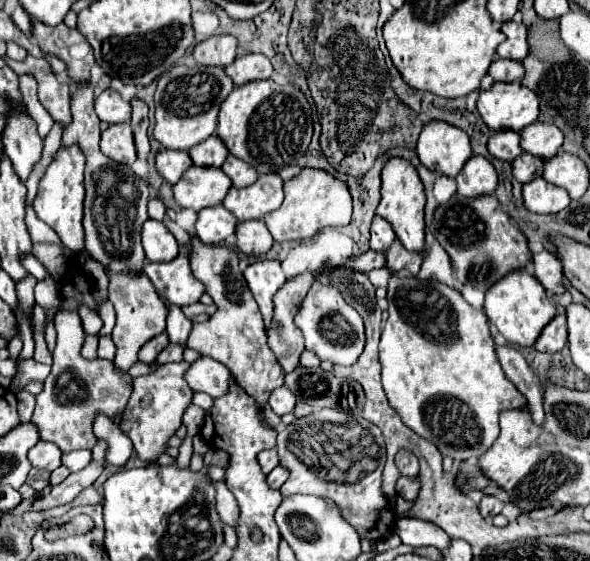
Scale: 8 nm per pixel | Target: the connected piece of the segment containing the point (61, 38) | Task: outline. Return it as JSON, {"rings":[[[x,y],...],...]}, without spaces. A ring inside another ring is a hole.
{"rings":[[[33,23],[33,37],[45,53],[67,63],[71,83],[89,81],[89,71],[95,65],[95,57],[91,53],[91,45],[87,45],[87,39],[77,29],[69,29],[63,23],[57,27]]]}

